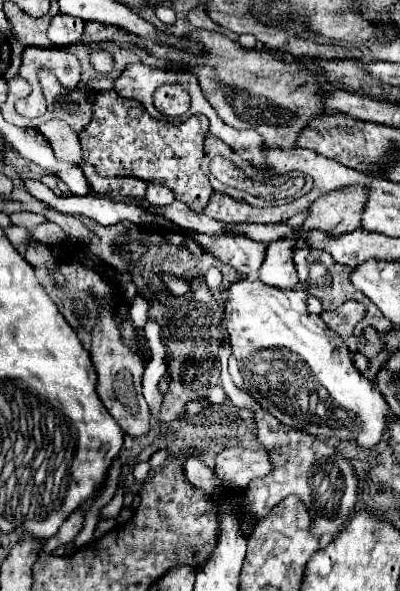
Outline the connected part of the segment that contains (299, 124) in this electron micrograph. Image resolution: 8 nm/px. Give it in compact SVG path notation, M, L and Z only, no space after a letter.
M87 23L87 29L79 41L73 45L101 45L101 43L115 43L115 45L135 45L157 59L175 61L175 65L187 65L189 73L199 77L199 85L211 107L219 113L219 117L237 129L255 129L265 137L267 145L279 147L293 147L299 131L309 123L311 117L323 113L323 89L315 81L313 73L303 71L301 61L283 63L281 59L271 57L265 51L257 49L243 49L239 43L227 39L221 33L207 31L207 29L193 29L183 37L197 41L203 45L203 55L193 55L187 49L171 45L167 41L155 39L141 39L133 33L125 33L115 25L99 25Z

